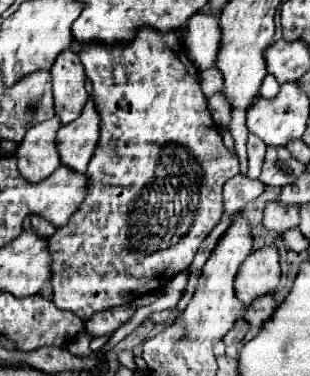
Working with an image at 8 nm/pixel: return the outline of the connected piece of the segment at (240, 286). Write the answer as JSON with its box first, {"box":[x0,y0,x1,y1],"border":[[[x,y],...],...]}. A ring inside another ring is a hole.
{"box":[234,244,280,306],"border":[[[268,244],[252,252],[240,266],[234,288],[236,296],[248,306],[256,296],[270,294],[280,282],[280,252]]]}

